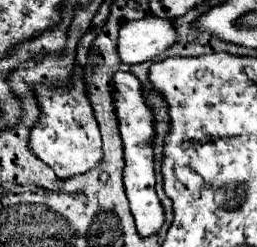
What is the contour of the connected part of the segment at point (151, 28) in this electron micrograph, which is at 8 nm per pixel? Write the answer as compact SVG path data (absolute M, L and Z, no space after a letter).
M144 17L124 23L118 39L118 55L122 63L134 65L150 61L164 53L178 39L178 31L172 19Z

